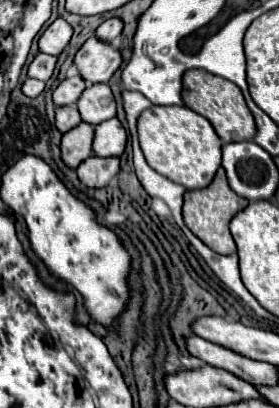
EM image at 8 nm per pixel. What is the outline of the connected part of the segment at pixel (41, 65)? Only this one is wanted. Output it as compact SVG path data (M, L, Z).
M37 54L37 56L33 58L33 62L29 64L29 68L27 68L27 76L29 76L29 78L35 78L35 80L47 82L47 80L51 78L51 74L53 74L55 62L57 62L55 56Z

